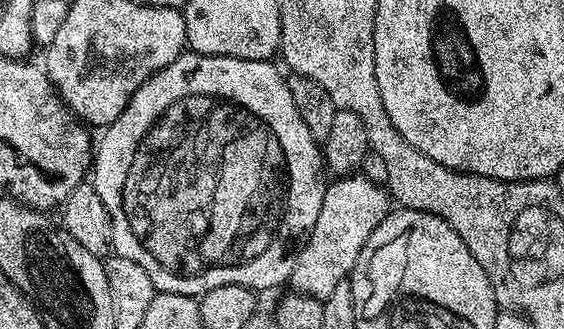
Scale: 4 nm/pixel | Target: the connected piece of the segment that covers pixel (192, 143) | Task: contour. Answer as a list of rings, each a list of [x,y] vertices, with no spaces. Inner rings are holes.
[[[184,53],[172,63],[150,75],[135,90],[125,105],[121,117],[113,121],[98,136],[93,151],[93,184],[112,221],[112,248],[114,254],[135,261],[145,269],[156,292],[168,291],[182,295],[201,296],[217,285],[245,285],[262,293],[266,287],[279,287],[291,278],[295,257],[307,242],[313,225],[317,225],[317,213],[321,213],[321,201],[325,186],[325,164],[320,144],[309,133],[309,125],[301,121],[297,105],[293,105],[293,93],[289,93],[286,78],[266,59],[238,59],[220,55]]]

